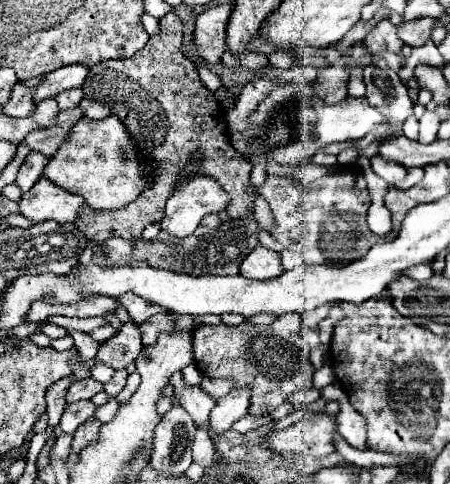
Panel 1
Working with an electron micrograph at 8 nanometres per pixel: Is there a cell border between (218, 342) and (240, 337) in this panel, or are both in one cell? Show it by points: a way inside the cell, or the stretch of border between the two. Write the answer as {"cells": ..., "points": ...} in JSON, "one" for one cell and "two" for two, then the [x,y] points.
{"cells":"one","points":[[230,344]]}

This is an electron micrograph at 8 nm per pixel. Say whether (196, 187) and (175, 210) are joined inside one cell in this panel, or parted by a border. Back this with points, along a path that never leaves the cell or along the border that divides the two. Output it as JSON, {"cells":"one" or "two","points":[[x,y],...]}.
{"cells":"one","points":[[184,198]]}

